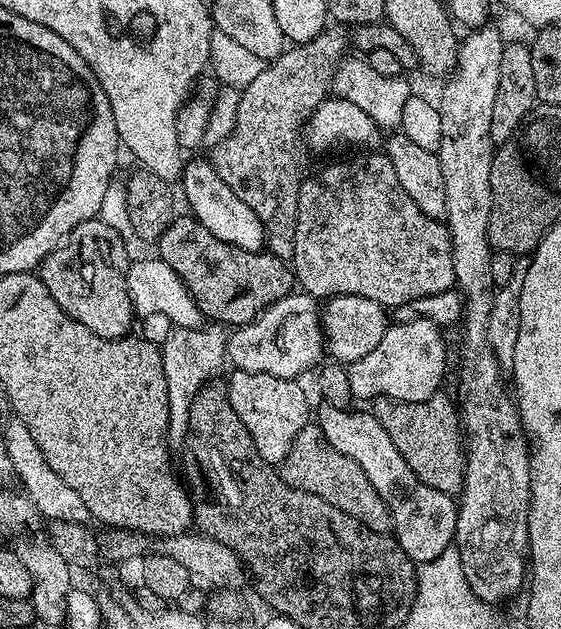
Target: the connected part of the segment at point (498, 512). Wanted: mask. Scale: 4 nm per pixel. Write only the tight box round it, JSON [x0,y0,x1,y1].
[436,23,528,603]

